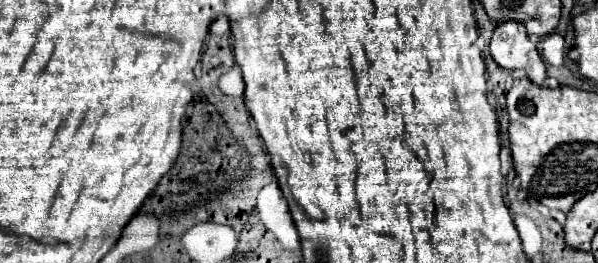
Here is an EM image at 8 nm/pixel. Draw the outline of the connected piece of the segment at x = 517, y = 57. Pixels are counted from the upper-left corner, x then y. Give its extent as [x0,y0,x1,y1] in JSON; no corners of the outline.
[491,21,547,85]

